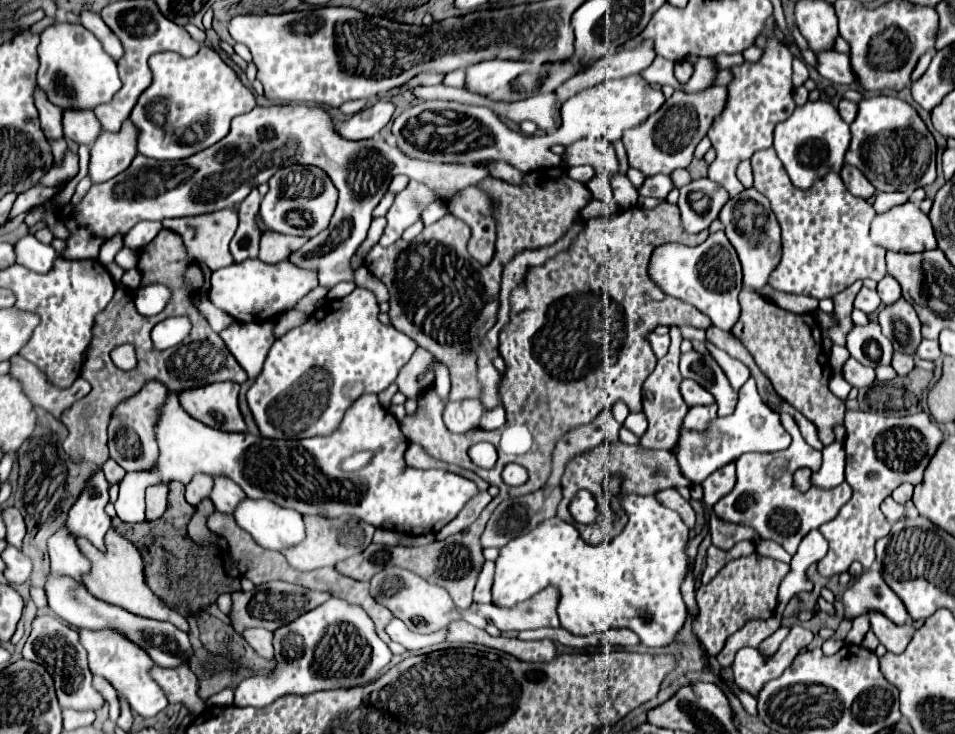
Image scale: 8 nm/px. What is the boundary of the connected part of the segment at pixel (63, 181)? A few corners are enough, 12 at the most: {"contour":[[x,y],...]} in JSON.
{"contour":[[66,152],[62,166],[52,166],[44,186],[62,189],[79,171],[79,158]]}

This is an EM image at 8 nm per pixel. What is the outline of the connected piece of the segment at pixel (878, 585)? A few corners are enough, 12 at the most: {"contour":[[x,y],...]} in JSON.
{"contour":[[864,570],[844,590],[844,616],[880,610],[896,624],[910,614],[882,580]]}

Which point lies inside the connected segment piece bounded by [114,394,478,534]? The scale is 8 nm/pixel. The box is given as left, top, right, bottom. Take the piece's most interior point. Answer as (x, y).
(307, 475)

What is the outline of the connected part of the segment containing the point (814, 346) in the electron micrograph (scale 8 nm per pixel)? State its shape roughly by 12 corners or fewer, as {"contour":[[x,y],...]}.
{"contour":[[740,292],[732,334],[826,446],[846,404],[814,316]]}

